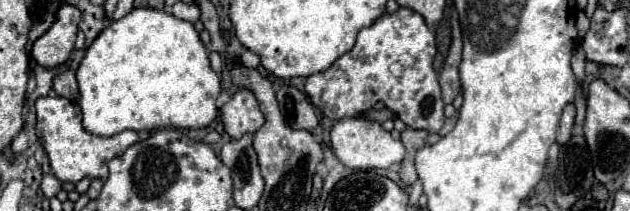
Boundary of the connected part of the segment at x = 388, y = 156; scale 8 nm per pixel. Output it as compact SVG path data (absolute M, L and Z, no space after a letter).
M343 118L339 122L335 122L335 126L331 128L331 146L335 156L349 168L359 168L359 170L367 170L367 168L389 168L393 164L399 164L405 156L405 146L401 144L401 140L393 140L391 134L387 130L383 130L383 126L371 118Z

